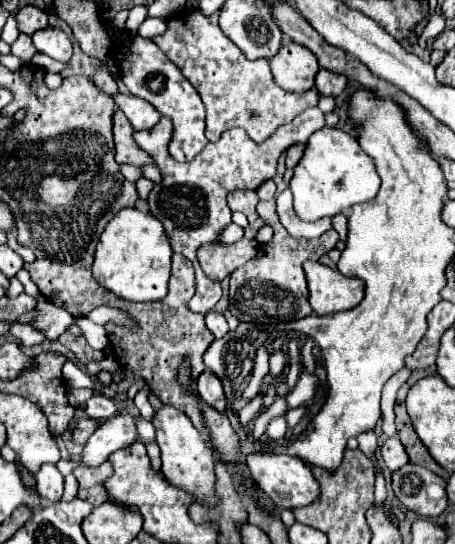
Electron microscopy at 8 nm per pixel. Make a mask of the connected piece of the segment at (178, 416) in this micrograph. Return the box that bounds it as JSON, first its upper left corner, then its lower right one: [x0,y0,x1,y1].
[152,404,218,506]

